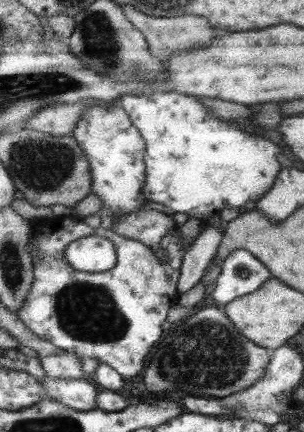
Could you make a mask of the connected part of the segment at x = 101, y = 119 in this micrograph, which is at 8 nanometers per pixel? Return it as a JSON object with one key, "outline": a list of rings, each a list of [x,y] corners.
{"outline":[[[104,105],[87,106],[82,118],[77,122],[76,128],[71,134],[74,140],[80,145],[86,155],[87,163],[90,165],[92,181],[92,193],[96,194],[103,202],[103,207],[108,208],[114,214],[118,210],[124,213],[138,211],[141,204],[148,201],[142,193],[142,186],[146,184],[145,178],[145,142],[140,131],[133,125],[131,118],[121,106],[106,108]]]}

